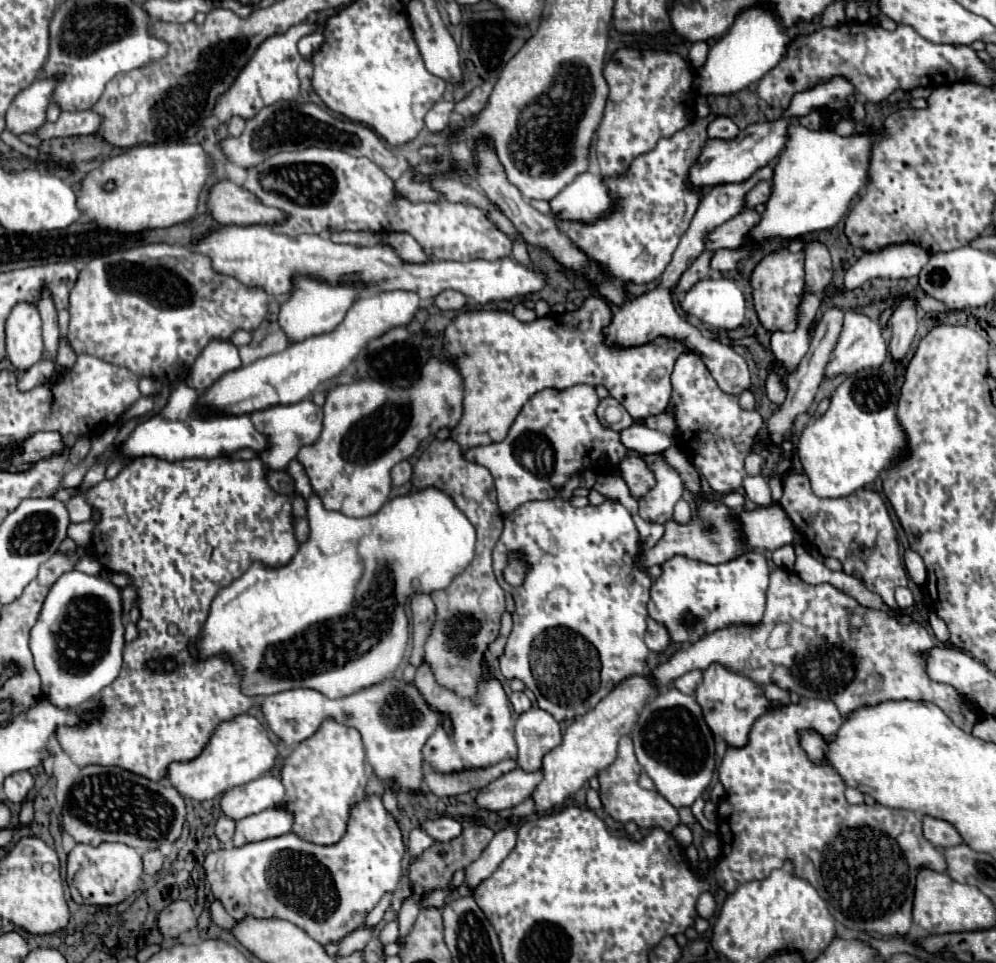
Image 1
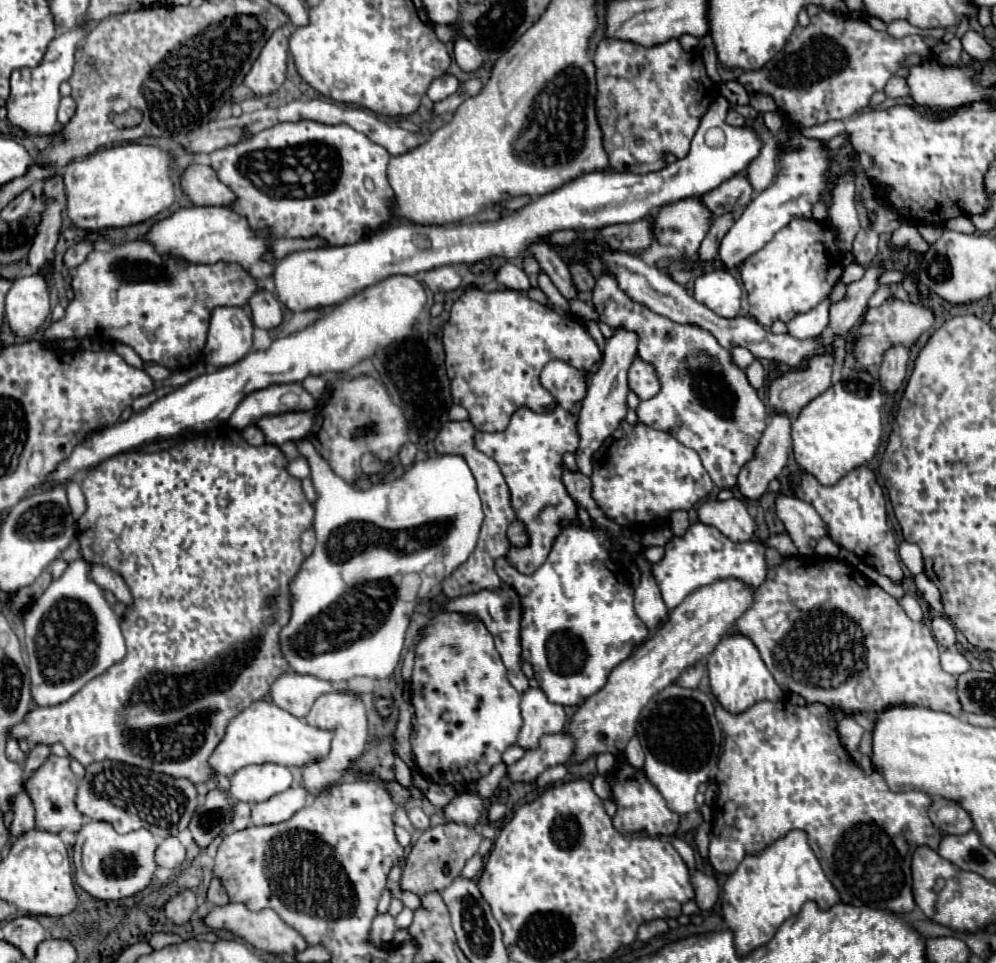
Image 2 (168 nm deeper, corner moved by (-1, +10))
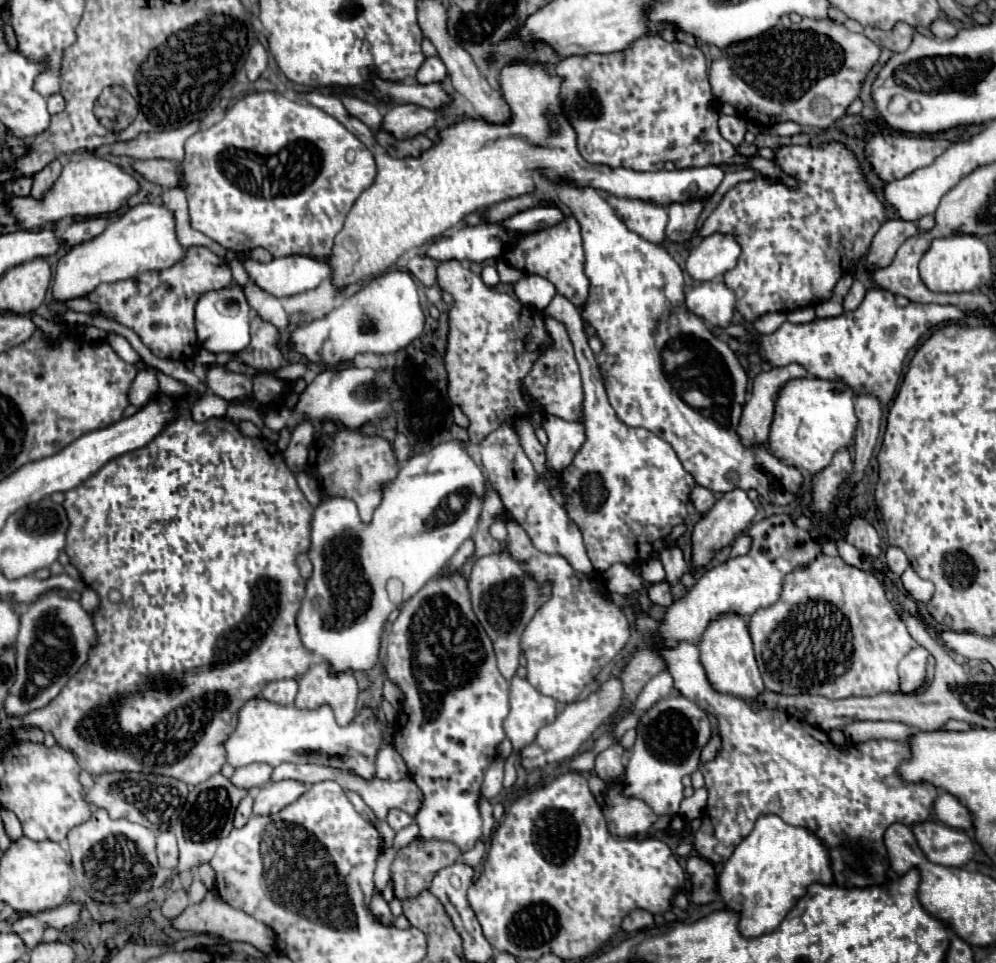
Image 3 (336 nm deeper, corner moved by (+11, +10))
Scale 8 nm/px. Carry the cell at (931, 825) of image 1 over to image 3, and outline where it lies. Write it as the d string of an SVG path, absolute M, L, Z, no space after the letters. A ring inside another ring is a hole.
M950 793L940 795L934 801L934 811L942 823L954 829L970 829L972 827L972 815L970 811Z

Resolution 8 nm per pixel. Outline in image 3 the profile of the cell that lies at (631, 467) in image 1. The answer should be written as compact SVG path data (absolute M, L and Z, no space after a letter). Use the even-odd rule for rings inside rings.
M556 295L544 315L562 321L574 343L574 353L584 387L584 429L586 441L562 471L562 491L568 497L564 509L568 519L580 527L594 571L604 573L614 563L640 565L674 541L664 541L672 529L684 521L690 501L690 487L696 483L684 471L674 449L642 427L624 425L608 403L596 357L588 347L578 309L562 295Z

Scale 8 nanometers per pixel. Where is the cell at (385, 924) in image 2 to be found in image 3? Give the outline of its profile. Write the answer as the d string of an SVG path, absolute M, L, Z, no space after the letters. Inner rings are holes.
M376 891L376 893L374 893L374 897L372 897L370 911L372 911L372 915L374 915L380 923L384 923L384 925L392 925L392 923L394 923L392 911L390 911L388 903L384 901L384 897L382 897L378 891Z

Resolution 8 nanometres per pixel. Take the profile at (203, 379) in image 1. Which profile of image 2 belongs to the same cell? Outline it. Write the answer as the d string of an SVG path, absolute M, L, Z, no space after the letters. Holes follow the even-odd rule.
M218 307L210 319L204 359L210 367L226 367L238 363L252 351L252 319L238 307Z

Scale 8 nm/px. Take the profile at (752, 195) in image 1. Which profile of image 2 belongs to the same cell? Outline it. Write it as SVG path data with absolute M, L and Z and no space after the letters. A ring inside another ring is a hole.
M746 173L734 175L732 179L724 181L720 187L712 189L708 195L702 195L702 203L714 213L714 217L720 217L724 213L740 215L752 199L754 199L754 189Z

